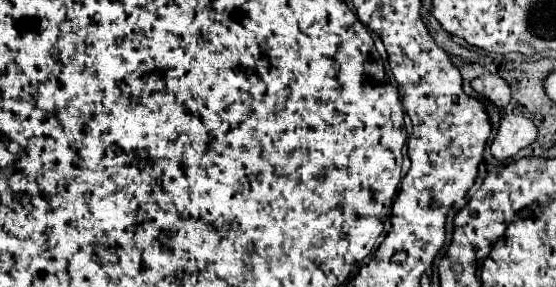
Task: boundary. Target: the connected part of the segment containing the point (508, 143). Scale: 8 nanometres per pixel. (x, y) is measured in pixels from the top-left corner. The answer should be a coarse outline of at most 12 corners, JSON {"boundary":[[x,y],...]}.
{"boundary":[[507,114],[491,144],[505,162],[537,140],[537,126]]}

